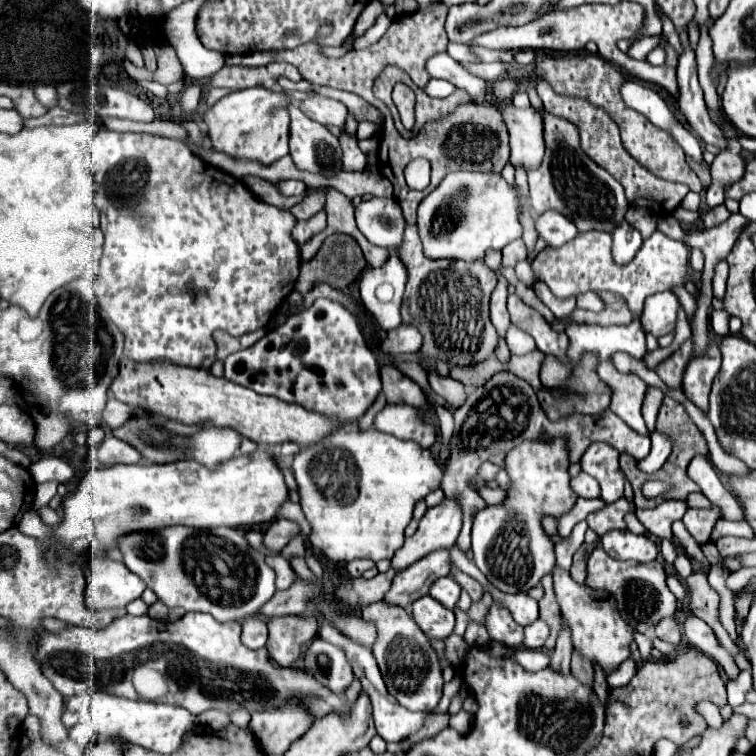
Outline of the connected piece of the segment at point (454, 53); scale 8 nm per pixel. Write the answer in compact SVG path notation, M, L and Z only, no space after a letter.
M449 43L449 45L447 45L447 53L449 53L455 61L471 61L471 63L477 63L475 57L469 53L469 45Z

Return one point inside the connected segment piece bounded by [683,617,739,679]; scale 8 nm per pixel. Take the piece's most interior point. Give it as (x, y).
(698, 633)

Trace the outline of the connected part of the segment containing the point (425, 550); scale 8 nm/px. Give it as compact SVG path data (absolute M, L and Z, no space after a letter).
M445 499L441 505L427 509L423 519L419 521L419 529L415 535L405 539L405 545L393 555L391 567L395 571L403 571L425 555L451 547L457 541L461 531L461 509L453 499Z

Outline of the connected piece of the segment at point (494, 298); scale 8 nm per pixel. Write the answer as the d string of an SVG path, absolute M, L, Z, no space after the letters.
M497 271L497 287L491 295L491 321L499 333L499 337L505 337L509 329L509 313L507 313L507 281L505 277Z

